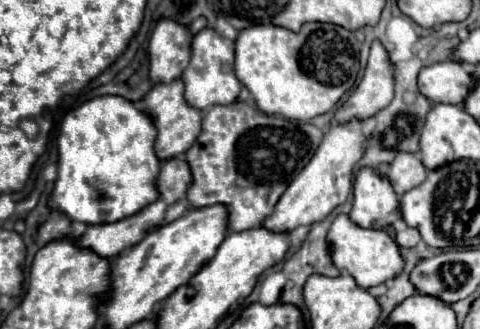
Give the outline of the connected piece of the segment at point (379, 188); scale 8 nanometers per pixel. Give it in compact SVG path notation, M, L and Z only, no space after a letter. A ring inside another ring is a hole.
M360 168L348 216L362 228L384 228L400 220L400 202L390 180L372 168Z

